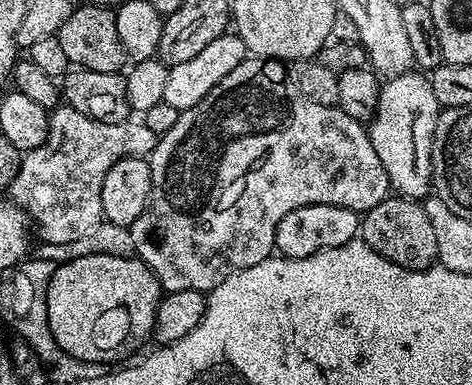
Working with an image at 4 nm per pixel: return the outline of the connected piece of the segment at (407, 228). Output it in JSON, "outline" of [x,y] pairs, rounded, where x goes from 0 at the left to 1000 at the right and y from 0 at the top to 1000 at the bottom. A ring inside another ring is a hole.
{"outline":[[[824,509],[807,519],[765,566],[765,623],[790,655],[816,665],[833,686],[860,701],[907,701],[926,681],[926,621],[917,582],[900,551],[896,525],[877,514]]]}

